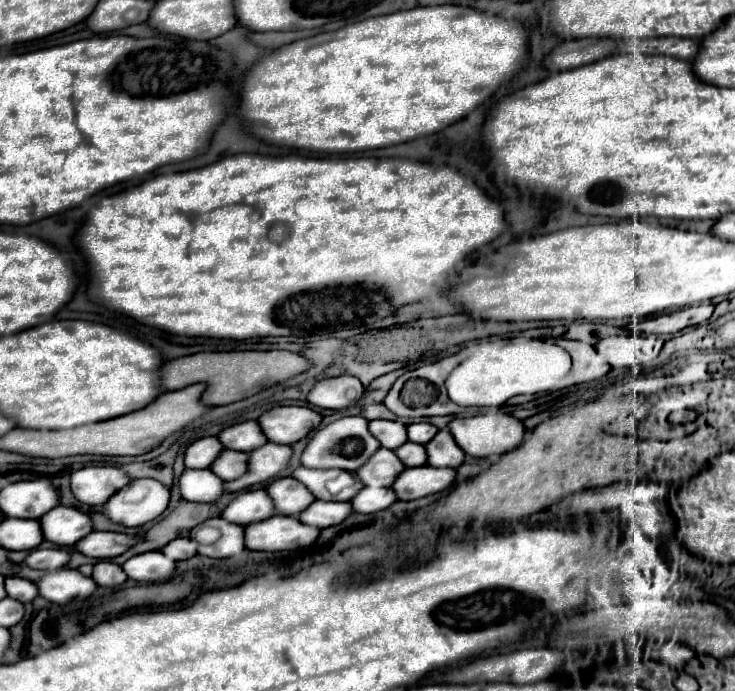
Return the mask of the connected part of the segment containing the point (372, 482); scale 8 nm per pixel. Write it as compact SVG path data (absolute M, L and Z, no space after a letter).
M378 448L368 460L368 464L360 466L356 474L364 486L390 486L402 470L404 464L392 450Z

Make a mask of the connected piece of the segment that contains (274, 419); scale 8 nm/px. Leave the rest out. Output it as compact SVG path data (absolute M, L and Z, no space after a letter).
M276 406L258 418L264 436L276 444L288 444L288 440L302 440L312 428L320 424L322 416L310 408L300 406Z

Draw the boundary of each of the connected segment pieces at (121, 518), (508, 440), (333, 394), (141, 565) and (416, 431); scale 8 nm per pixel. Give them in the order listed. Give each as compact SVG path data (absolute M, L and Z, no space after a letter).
M132 480L128 486L106 500L104 516L112 522L136 528L158 518L166 510L168 500L170 492L158 480Z
M504 412L454 418L448 424L448 430L452 432L456 444L476 458L510 452L524 436L524 424Z
M336 376L316 382L308 394L308 402L318 408L340 410L354 404L364 392L364 386L354 376Z
M146 552L132 556L124 562L124 572L136 582L164 582L172 578L174 562L168 560L162 552Z
M420 422L420 424L410 424L408 426L408 440L416 442L416 444L428 444L434 434L438 432L436 426L428 424L428 422Z

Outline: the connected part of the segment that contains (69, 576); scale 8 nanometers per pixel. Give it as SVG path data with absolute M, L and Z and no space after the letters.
M58 568L48 572L38 582L38 592L50 602L68 604L72 600L84 602L96 590L96 582L80 574L80 570L72 568Z

